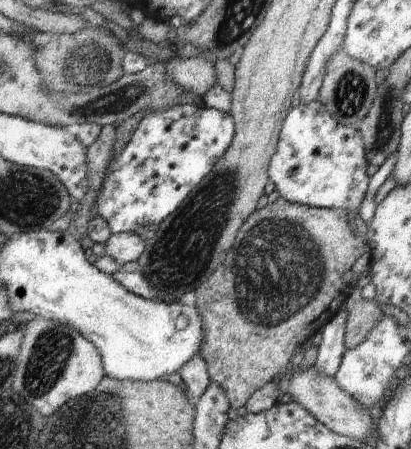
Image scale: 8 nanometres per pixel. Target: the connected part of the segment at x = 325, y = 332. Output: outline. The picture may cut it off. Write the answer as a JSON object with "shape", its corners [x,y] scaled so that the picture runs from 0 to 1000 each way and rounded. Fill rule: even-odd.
{"shape":[[[832,686],[781,728],[783,762],[762,815],[781,831],[808,837],[822,826],[835,791],[847,780],[839,771],[839,724],[844,695]]]}

